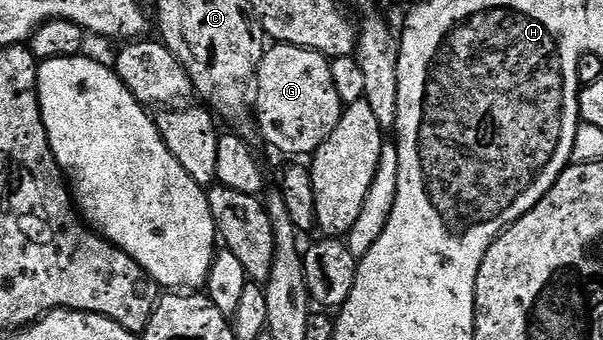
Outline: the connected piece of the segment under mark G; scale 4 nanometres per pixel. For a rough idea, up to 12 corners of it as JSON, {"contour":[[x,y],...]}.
{"contour":[[271,43],[256,77],[262,136],[310,158],[344,105],[330,60]]}

